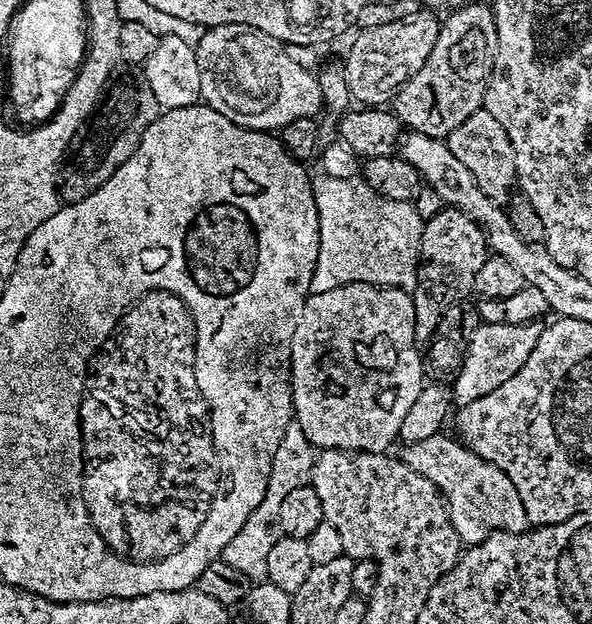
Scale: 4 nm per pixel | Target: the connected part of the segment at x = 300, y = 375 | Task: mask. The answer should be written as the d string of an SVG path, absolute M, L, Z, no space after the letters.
M347 282L343 286L329 288L329 292L308 293L306 297L302 299L301 305L294 315L295 327L291 330L291 406L295 409L294 421L299 424L308 443L320 451L370 451L372 448L378 447L375 445L382 438L387 438L390 434L394 435L398 431L402 416L417 391L415 386L411 387L411 361L415 358L414 352L411 351L411 342L413 343L415 332L411 295L406 289L394 286L370 286L368 282Z

